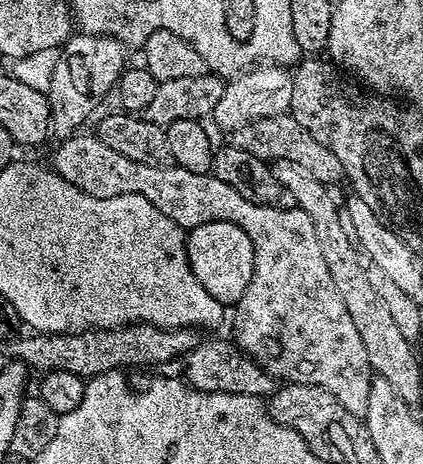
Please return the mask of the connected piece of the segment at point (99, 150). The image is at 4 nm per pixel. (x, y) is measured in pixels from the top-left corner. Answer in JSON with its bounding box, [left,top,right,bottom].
[53,133,373,417]

